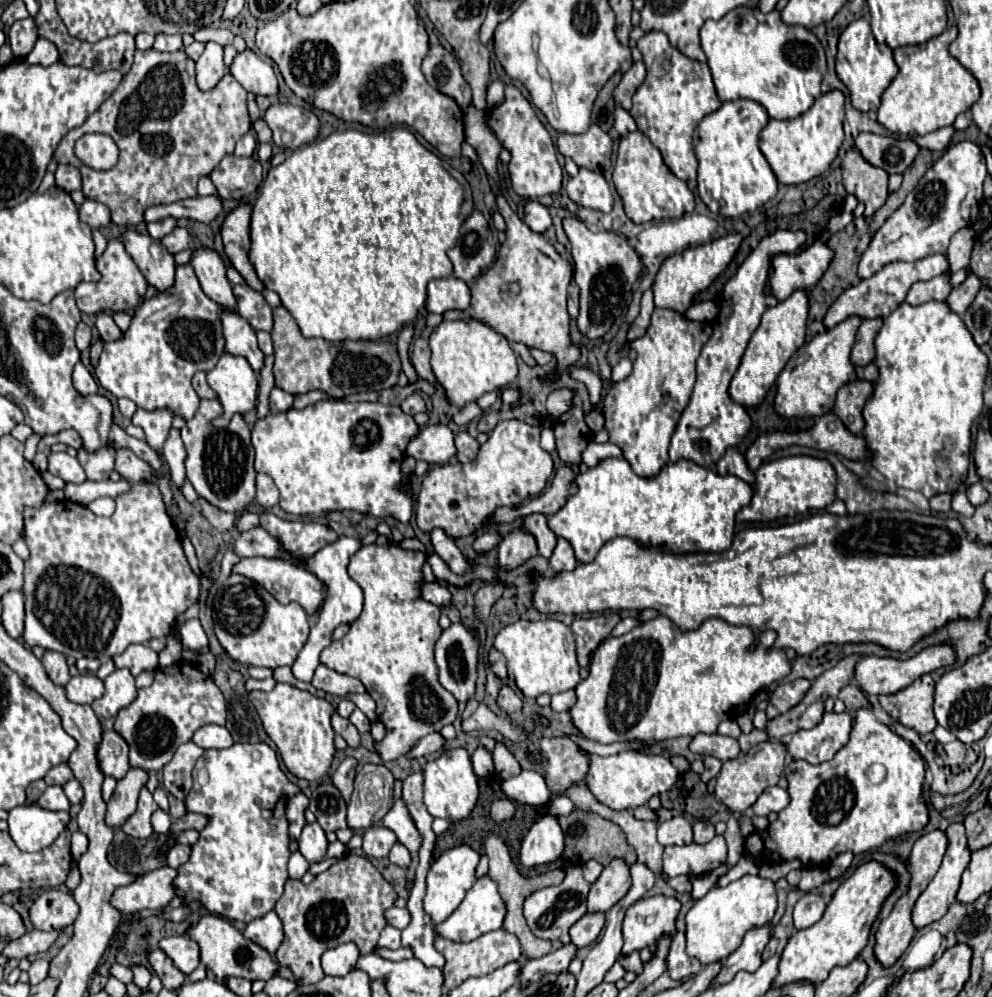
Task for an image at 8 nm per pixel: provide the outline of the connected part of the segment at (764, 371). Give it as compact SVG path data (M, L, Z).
M794 291L786 301L778 303L776 307L770 307L762 315L762 323L754 331L746 347L746 353L740 361L740 367L732 377L728 389L732 401L736 401L742 407L754 407L764 401L768 389L774 385L788 359L804 345L806 319L808 319L808 295L804 291Z

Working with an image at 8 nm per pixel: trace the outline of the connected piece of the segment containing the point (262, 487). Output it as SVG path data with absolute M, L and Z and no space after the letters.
M264 473L256 475L256 503L264 509L272 509L274 505L278 505L278 489L274 481Z

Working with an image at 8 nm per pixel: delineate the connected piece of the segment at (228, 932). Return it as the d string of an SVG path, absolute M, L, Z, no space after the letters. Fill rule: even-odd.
M208 913L208 915L200 917L200 921L188 929L188 935L200 945L202 963L208 969L212 969L218 979L226 979L226 977L234 975L234 977L242 977L242 979L250 979L250 981L258 981L258 979L268 981L268 979L276 977L282 967L274 955L270 955L260 945L246 939L228 919L224 919L220 915Z

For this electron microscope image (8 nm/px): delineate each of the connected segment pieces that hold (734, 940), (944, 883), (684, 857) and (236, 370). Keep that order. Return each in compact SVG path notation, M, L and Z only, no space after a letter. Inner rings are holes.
M744 875L728 887L714 887L698 899L686 913L686 953L696 957L702 965L724 961L736 951L744 935L754 927L764 927L772 921L776 911L776 887L770 879L758 875Z
M952 823L948 825L948 829L944 831L946 837L948 837L948 849L944 853L944 859L942 859L942 865L936 873L936 877L930 881L930 885L924 889L924 893L916 899L914 907L912 907L912 925L916 929L922 929L930 923L934 923L936 919L942 919L944 913L948 911L948 907L956 901L956 891L960 887L960 877L964 873L964 869L968 867L968 859L970 859L970 849L966 845L966 831L964 831L964 825L962 823Z
M716 835L712 841L704 845L672 845L664 849L664 873L668 877L686 875L688 879L696 879L698 875L706 875L714 871L726 861L727 845L723 835Z
M224 353L218 365L208 373L208 385L218 393L224 415L214 421L216 429L228 425L234 413L246 413L256 407L258 379L244 357Z

